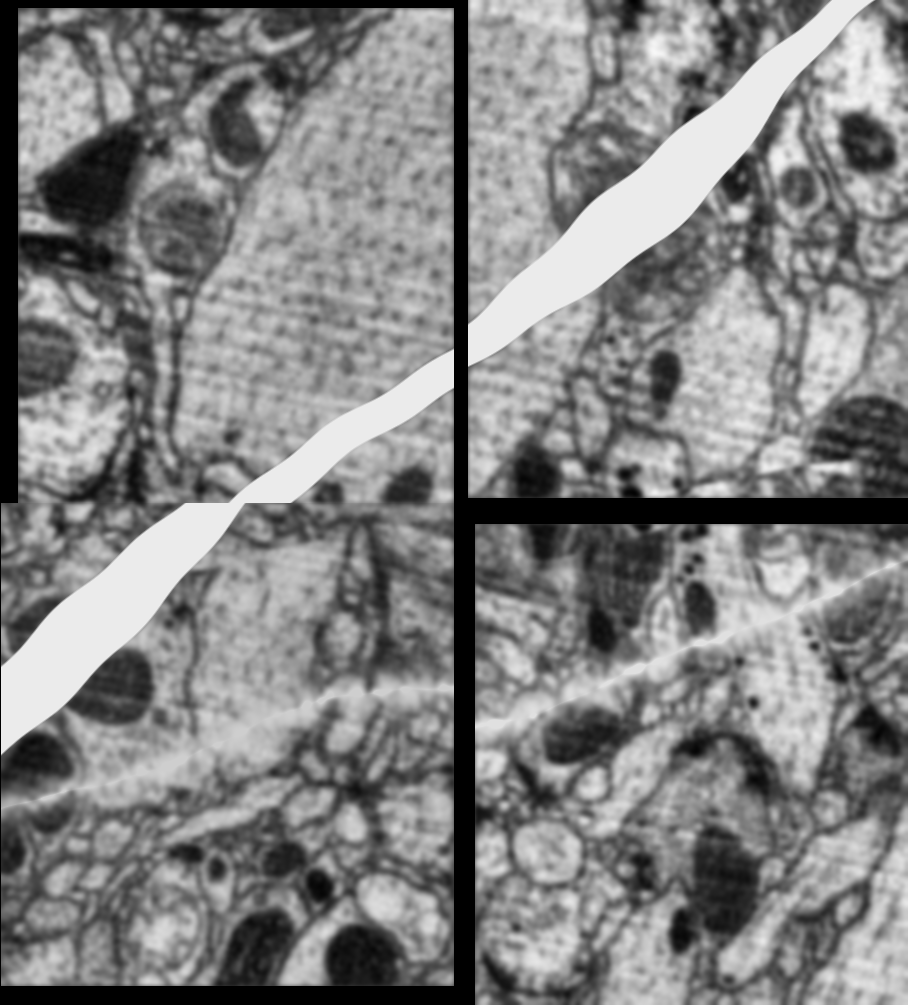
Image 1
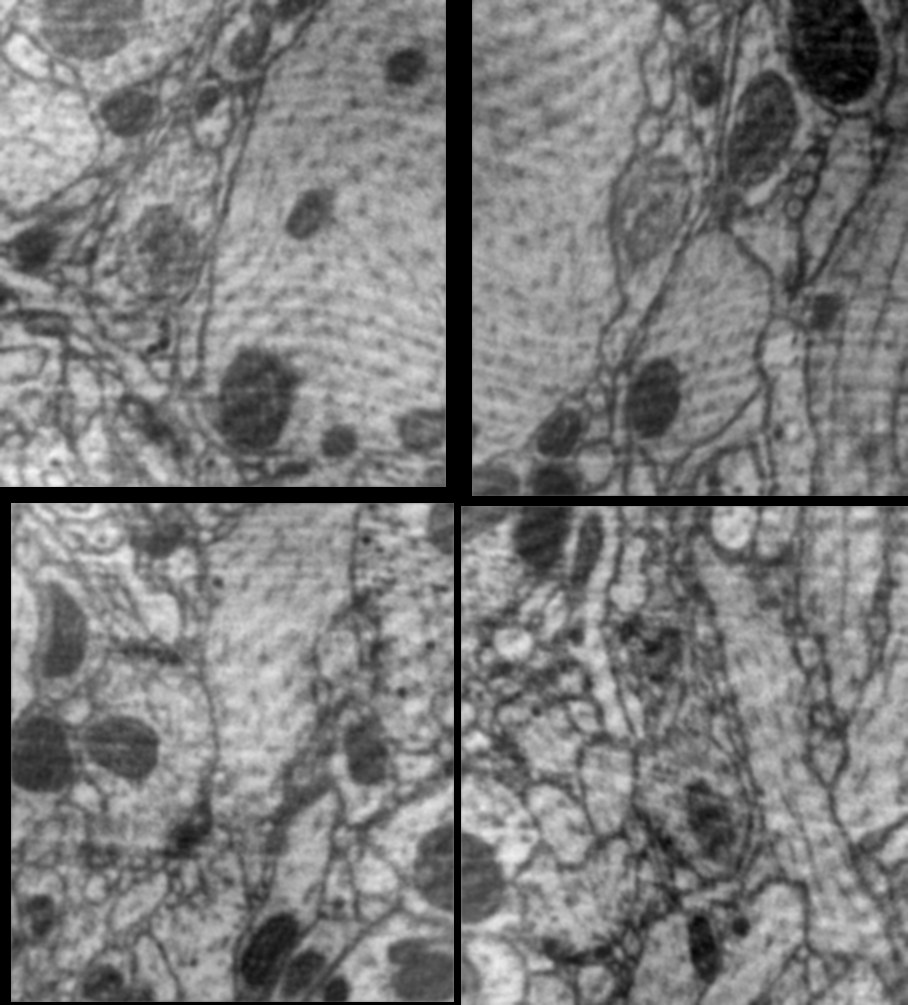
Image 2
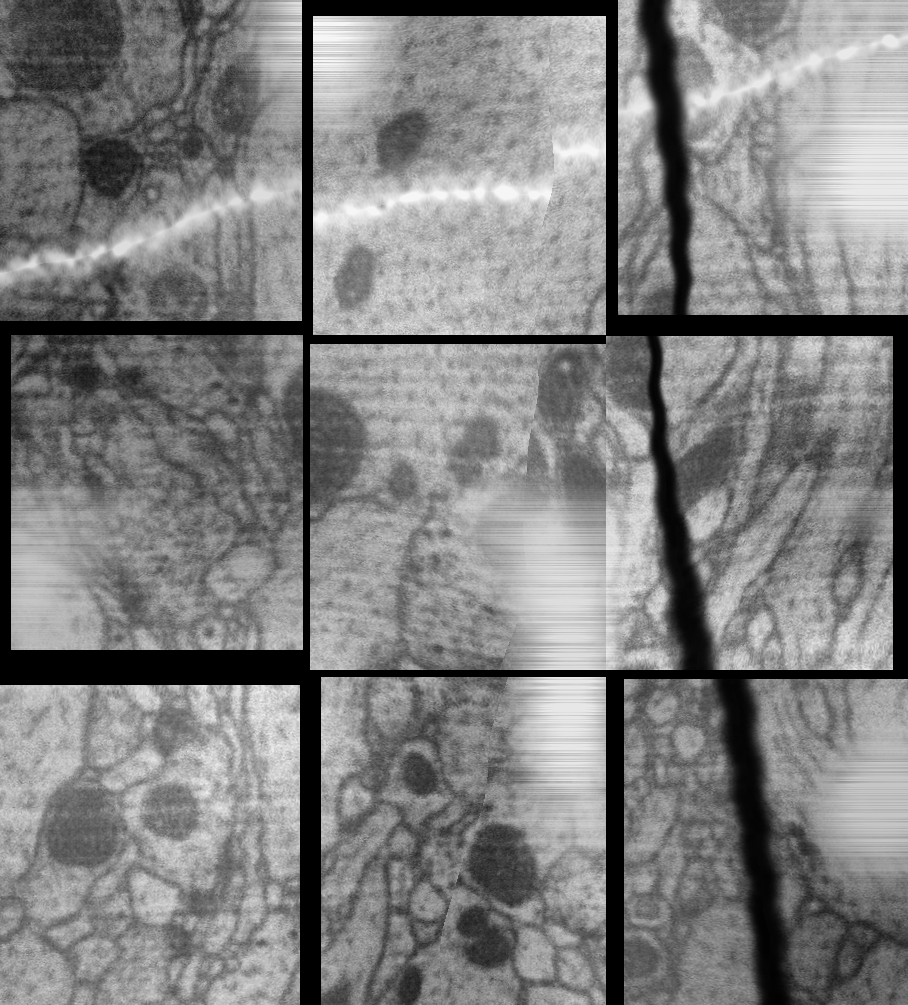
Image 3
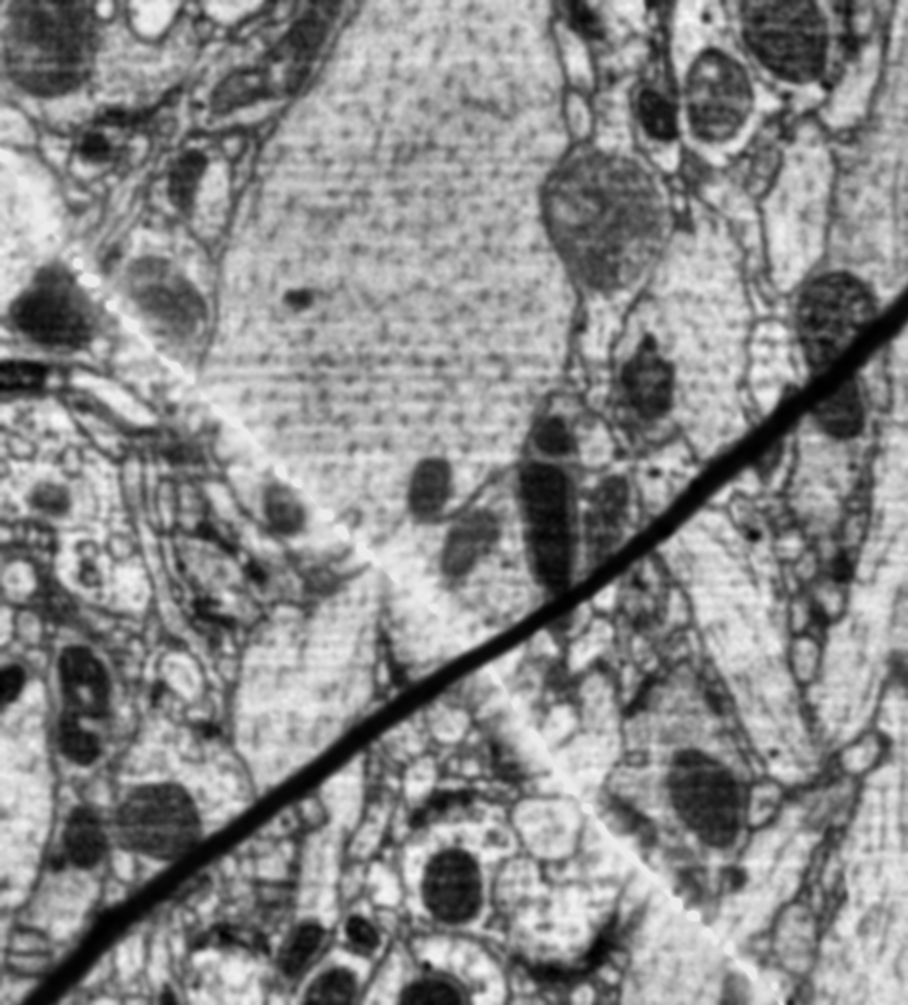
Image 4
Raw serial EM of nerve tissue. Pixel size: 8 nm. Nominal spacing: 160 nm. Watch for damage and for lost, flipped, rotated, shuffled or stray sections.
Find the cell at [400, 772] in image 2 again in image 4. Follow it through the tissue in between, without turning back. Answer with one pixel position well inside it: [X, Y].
[419, 781]

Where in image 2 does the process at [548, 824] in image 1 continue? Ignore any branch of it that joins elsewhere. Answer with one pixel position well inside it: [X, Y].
[568, 828]

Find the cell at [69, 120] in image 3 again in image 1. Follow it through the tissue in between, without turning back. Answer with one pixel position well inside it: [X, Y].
[43, 94]

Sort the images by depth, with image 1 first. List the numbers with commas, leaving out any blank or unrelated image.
1, 4, 2, 3

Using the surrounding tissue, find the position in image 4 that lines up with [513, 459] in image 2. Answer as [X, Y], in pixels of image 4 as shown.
[502, 470]

